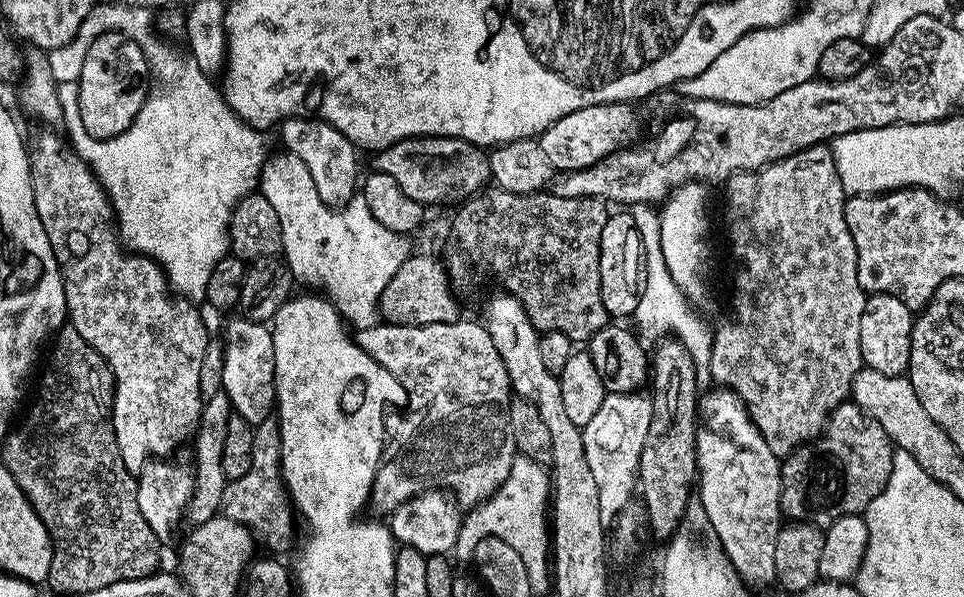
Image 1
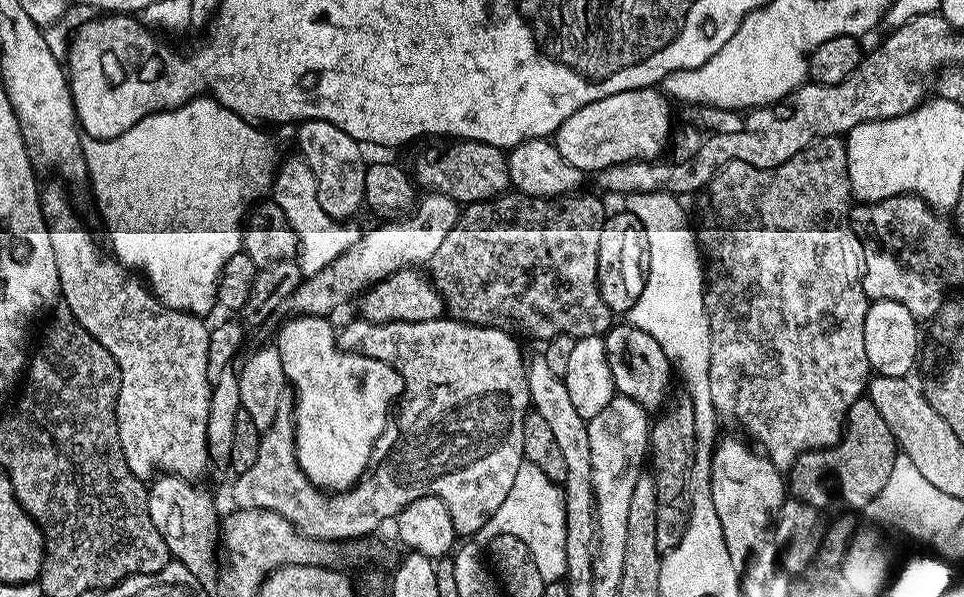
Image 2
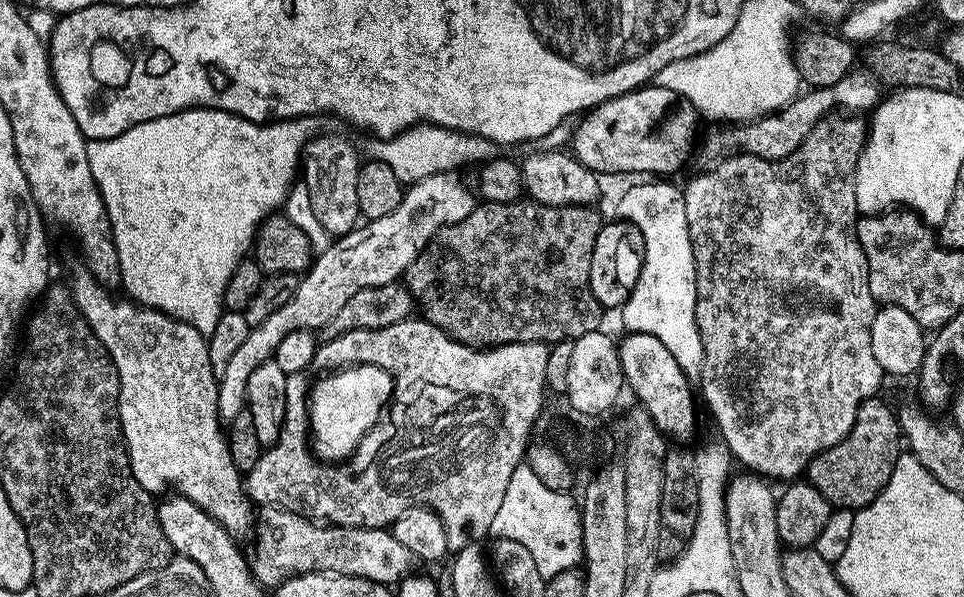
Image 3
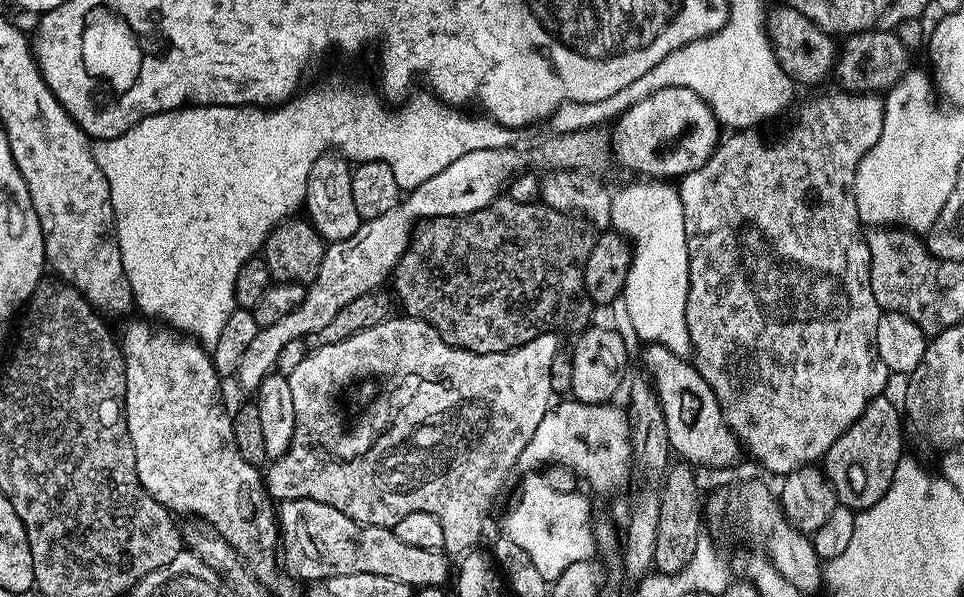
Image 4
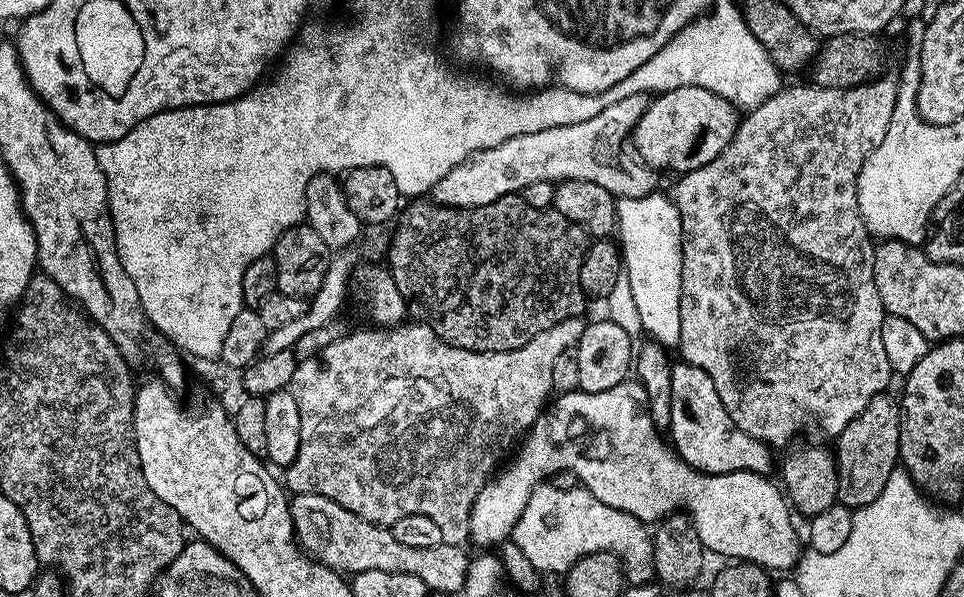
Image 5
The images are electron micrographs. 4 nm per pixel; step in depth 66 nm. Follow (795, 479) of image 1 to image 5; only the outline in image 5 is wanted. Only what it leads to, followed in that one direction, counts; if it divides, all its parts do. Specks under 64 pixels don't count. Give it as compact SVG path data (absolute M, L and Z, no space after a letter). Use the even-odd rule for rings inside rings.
M889 394L870 398L866 410L858 414L834 440L834 455L838 470L837 501L853 510L866 506L882 494L886 478L900 460L900 409L901 405Z

